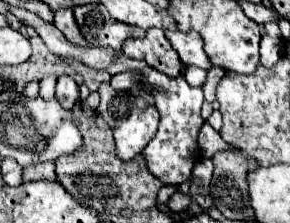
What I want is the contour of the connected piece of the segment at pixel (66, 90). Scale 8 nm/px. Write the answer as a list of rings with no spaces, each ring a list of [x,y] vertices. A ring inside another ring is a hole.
[[[62,75],[56,83],[56,99],[62,103],[62,107],[66,109],[72,109],[78,101],[80,101],[80,95],[78,95],[78,85],[72,77],[68,75]]]

